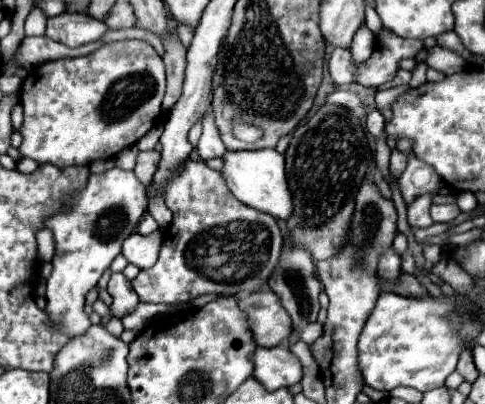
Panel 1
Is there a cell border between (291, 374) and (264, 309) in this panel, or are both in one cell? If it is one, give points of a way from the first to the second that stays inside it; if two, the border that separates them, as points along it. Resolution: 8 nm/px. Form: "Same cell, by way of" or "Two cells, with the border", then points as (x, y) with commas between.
Two cells, with the border (257, 346), (272, 348), (273, 346), (278, 346), (279, 344), (285, 343)

